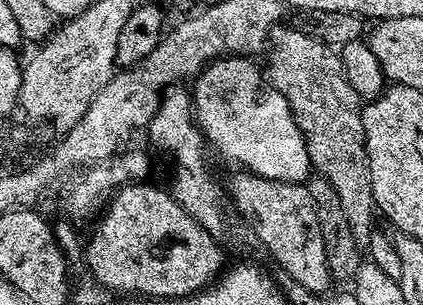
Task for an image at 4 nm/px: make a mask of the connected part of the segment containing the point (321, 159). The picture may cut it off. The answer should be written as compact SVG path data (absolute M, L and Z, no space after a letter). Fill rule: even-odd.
M288 28L285 32L277 31L271 37L268 52L268 68L266 64L266 79L268 83L286 98L293 116L304 135L309 165L315 175L326 178L338 193L342 201L342 211L346 214L346 222L350 226L350 234L354 234L357 244L367 245L370 234L377 227L378 209L374 202L374 190L370 178L370 166L366 154L366 134L362 126L364 113L360 95L350 86L350 78L346 78L346 70L340 61L339 51L333 45L323 44L321 40L307 31L295 32Z

